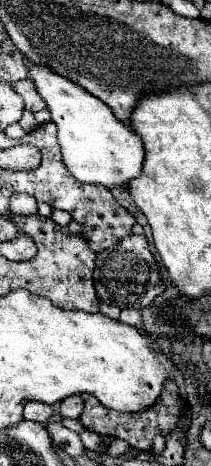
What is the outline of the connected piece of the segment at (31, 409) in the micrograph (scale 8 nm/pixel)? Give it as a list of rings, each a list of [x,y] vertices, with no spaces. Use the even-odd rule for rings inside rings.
[[[30,402],[24,408],[24,420],[34,420],[34,422],[42,422],[46,424],[52,416],[54,416],[56,408],[50,404],[42,404],[42,402]]]

